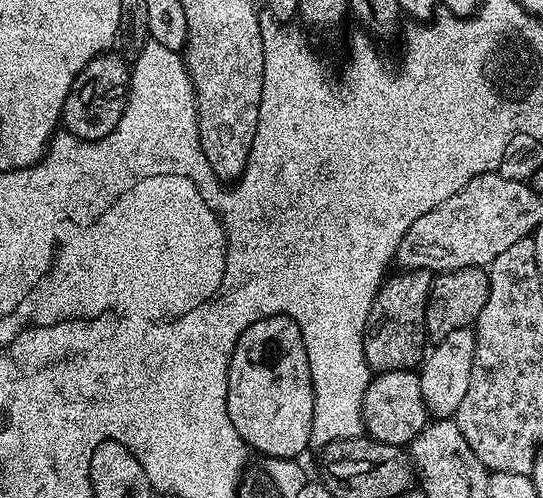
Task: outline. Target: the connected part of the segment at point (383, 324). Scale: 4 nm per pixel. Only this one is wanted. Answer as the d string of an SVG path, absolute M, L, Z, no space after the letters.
M405 269L392 272L379 286L373 307L367 316L367 329L363 332L365 359L375 373L388 373L398 369L414 370L420 364L425 353L425 311L432 280L433 273L430 269Z

